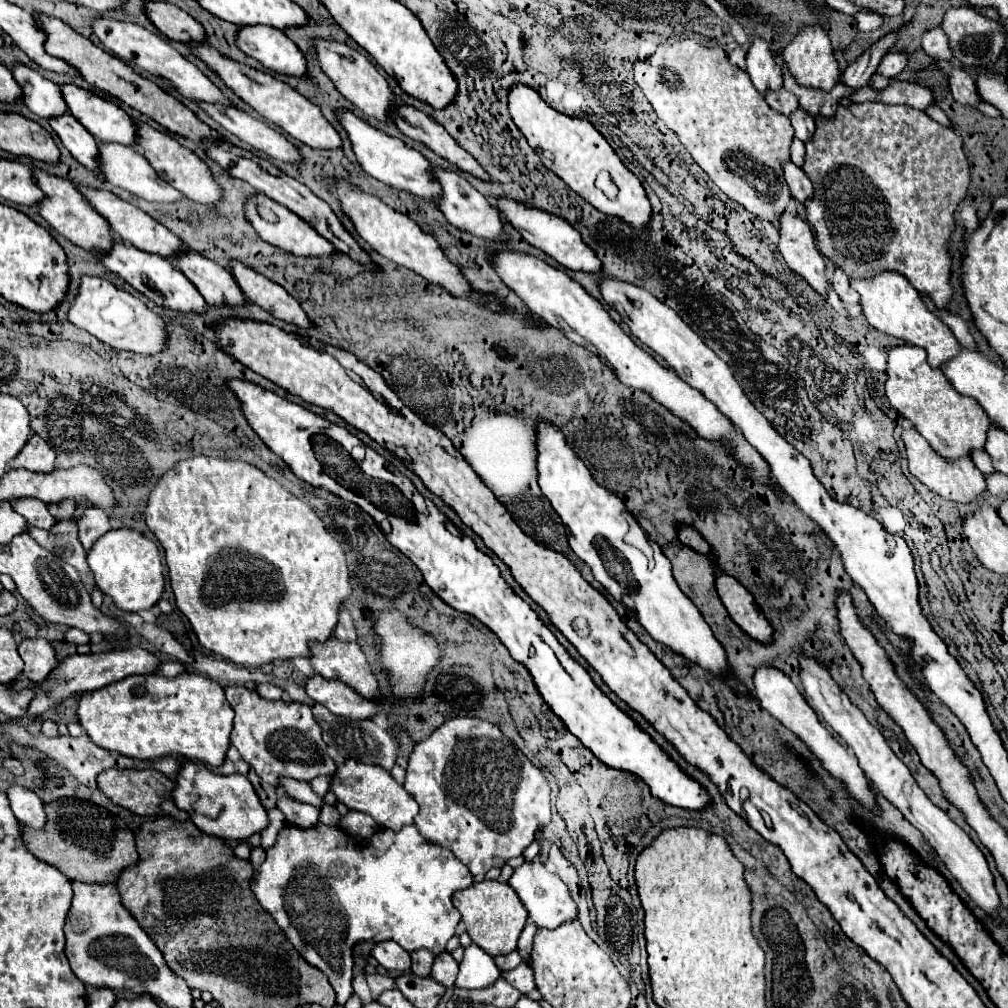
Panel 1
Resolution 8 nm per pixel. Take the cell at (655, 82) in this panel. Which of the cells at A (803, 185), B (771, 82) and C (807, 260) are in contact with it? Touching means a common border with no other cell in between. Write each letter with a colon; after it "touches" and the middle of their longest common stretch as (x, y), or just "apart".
A: touches (785, 179)
B: touches (752, 82)
C: touches (779, 217)

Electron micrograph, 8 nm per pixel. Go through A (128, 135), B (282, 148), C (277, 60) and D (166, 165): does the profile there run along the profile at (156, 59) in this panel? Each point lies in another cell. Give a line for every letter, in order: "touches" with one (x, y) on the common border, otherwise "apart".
A: apart
B: touches (217, 104)
C: apart
D: apart

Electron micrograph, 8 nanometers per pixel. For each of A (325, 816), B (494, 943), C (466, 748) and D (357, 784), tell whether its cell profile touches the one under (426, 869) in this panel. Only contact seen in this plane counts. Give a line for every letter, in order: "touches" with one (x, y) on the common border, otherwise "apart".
A: touches (327, 825)
B: touches (454, 904)
C: touches (445, 848)
D: touches (396, 830)

